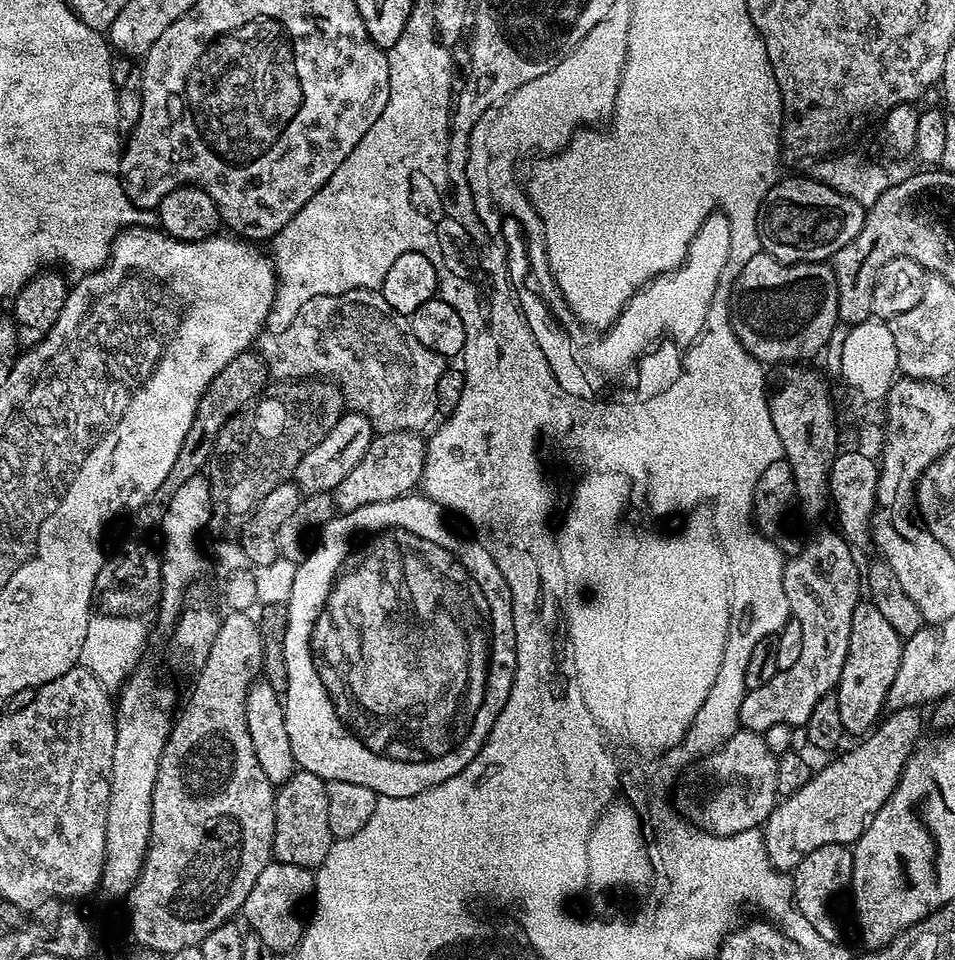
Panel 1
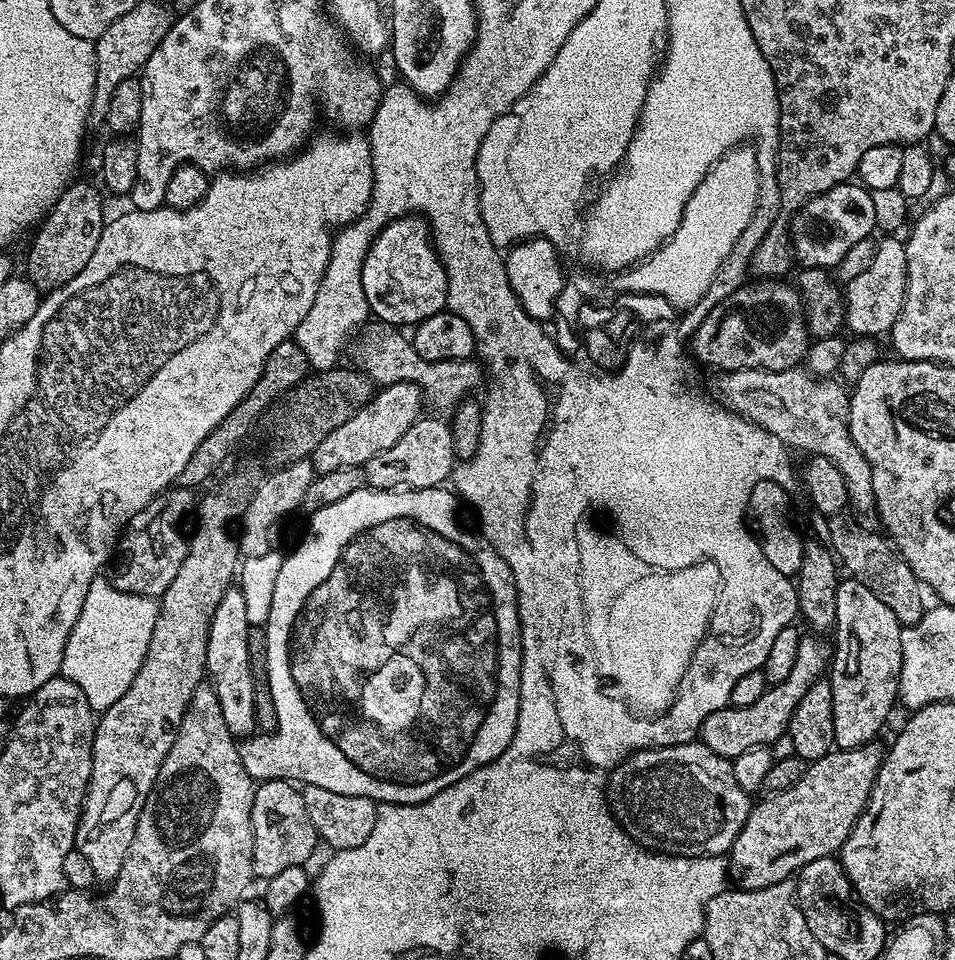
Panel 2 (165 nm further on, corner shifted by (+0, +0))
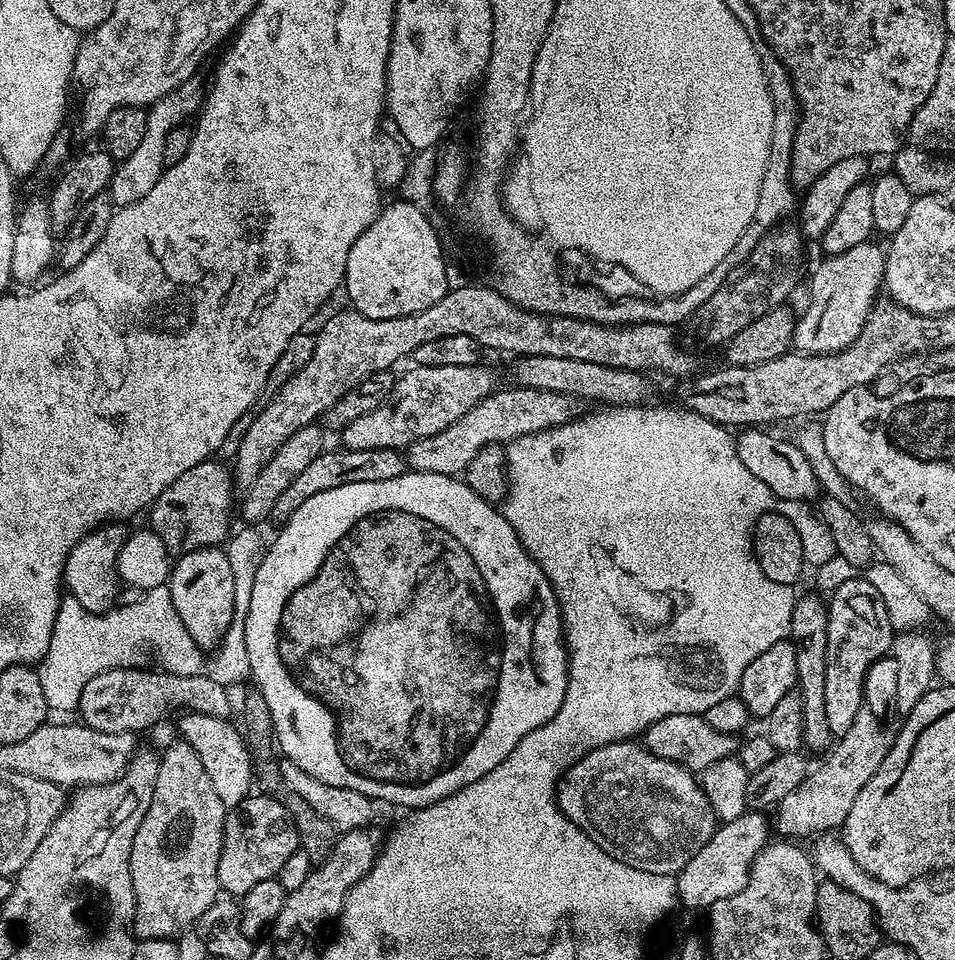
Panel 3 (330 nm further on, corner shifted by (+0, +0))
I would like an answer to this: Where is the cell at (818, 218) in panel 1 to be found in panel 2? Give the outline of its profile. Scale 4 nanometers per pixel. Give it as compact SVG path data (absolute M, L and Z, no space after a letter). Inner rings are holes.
M845 182L836 184L830 190L810 198L791 217L790 231L792 233L792 251L797 261L801 260L804 268L835 269L835 264L844 260L844 255L851 248L856 248L876 228L875 204L871 191L860 182Z

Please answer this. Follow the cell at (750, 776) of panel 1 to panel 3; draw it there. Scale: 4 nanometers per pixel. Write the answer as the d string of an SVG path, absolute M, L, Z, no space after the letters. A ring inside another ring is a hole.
M618 740L587 752L582 759L575 761L572 767L563 773L556 793L556 803L562 814L582 829L591 840L606 854L646 870L650 874L676 876L706 846L706 842L715 834L718 821L704 793L701 781L684 765L658 758L658 754L648 751L643 743L632 740Z

